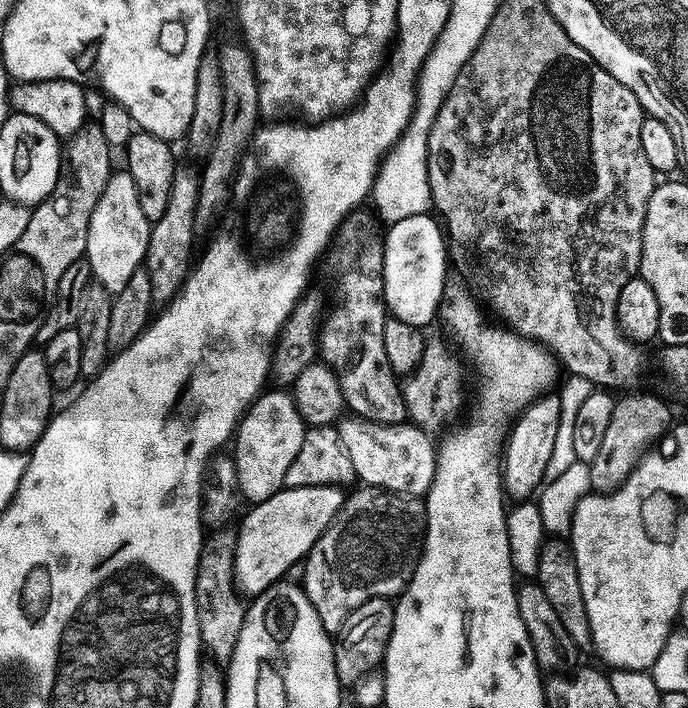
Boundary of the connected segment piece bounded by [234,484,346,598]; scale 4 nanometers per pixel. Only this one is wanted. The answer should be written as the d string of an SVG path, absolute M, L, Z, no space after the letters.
M330 484L301 488L283 487L278 494L266 498L262 503L252 504L249 512L247 509L243 513L239 521L240 528L236 532L234 570L241 593L245 597L255 598L271 584L283 581L290 566L303 561L308 551L318 542L320 535L335 522L345 499L345 489Z

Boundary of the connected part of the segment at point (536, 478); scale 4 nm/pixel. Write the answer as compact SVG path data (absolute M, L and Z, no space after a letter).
M556 394L550 395L538 395L519 416L515 417L506 436L506 447L502 452L502 483L505 493L509 497L517 496L515 499L520 502L527 501L532 496L531 492L535 493L545 483L550 472L550 454L554 454L554 441L558 438L560 425L560 397Z

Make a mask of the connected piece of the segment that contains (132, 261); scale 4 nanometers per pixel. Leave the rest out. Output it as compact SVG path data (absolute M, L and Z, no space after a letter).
M127 170L113 171L106 182L106 190L102 190L102 198L98 198L98 206L94 206L86 242L87 262L92 268L95 283L105 292L120 292L122 286L130 282L130 274L145 263L149 229L150 221L146 214L142 214L138 190L134 190L134 178L130 178Z

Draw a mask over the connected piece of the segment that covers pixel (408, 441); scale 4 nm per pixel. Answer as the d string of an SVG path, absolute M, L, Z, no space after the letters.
M356 418L339 421L342 443L354 462L356 480L369 488L382 488L409 498L420 498L427 493L436 473L437 445L423 428L411 423L377 424L374 420Z

